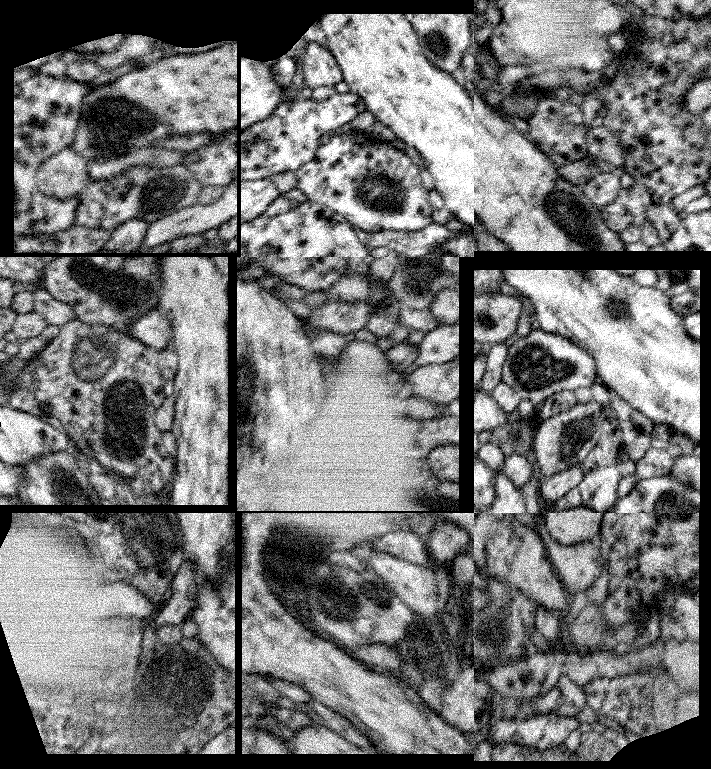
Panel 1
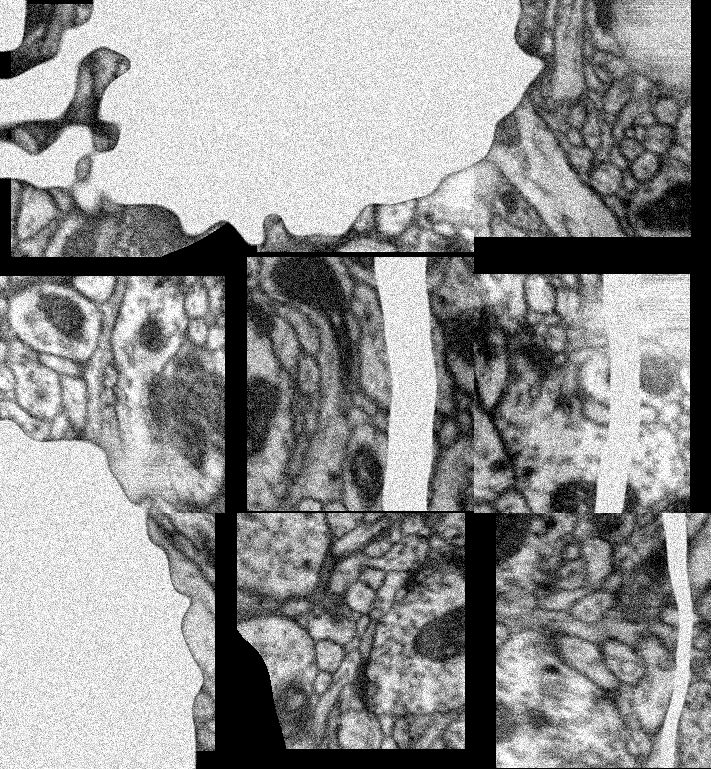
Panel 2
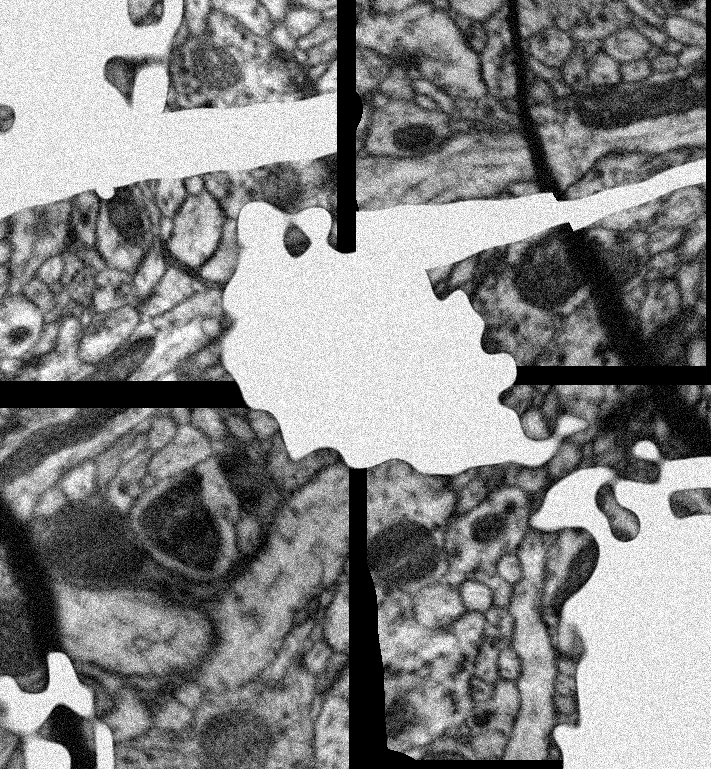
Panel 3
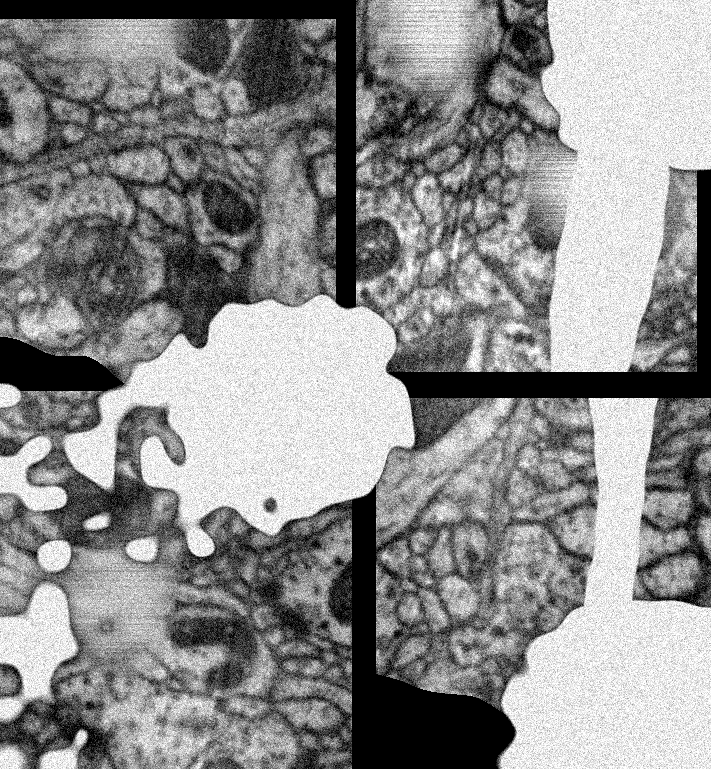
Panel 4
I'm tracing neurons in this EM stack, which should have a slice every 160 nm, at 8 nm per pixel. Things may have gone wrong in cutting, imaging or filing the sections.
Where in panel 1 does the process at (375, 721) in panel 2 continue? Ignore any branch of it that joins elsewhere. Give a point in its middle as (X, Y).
(65, 176)

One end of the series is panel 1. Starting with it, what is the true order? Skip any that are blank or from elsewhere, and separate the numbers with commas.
1, 3, 4, 2

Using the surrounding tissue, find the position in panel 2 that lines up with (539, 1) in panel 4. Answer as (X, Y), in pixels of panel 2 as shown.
(484, 228)

